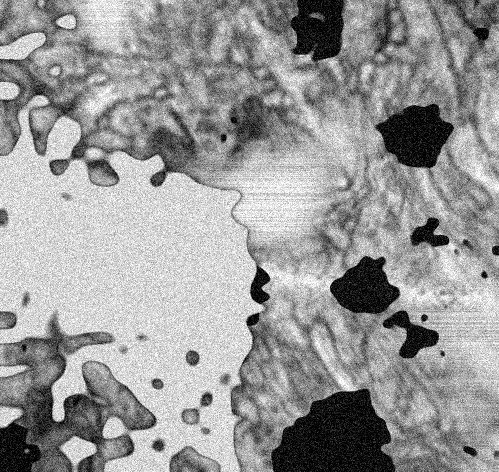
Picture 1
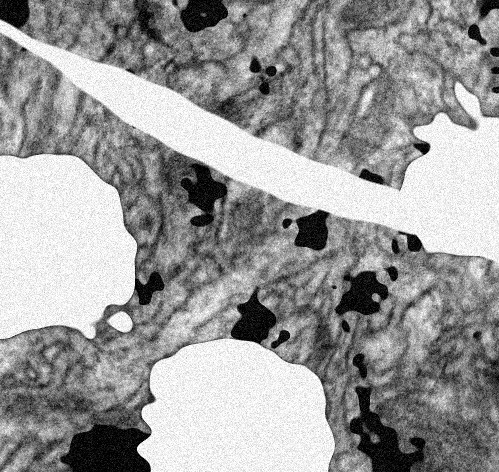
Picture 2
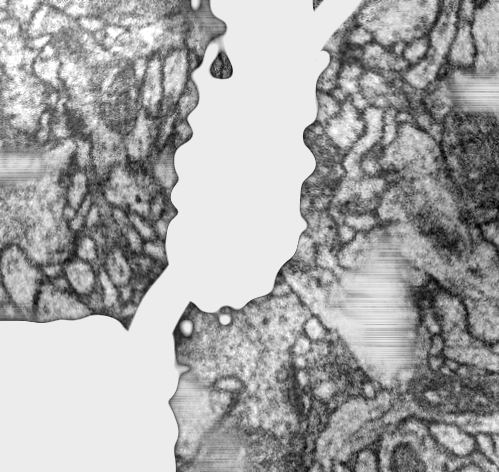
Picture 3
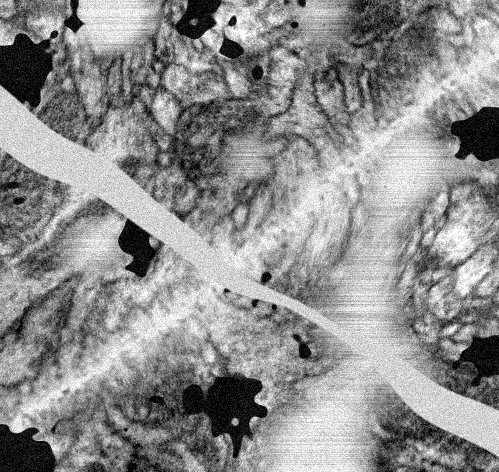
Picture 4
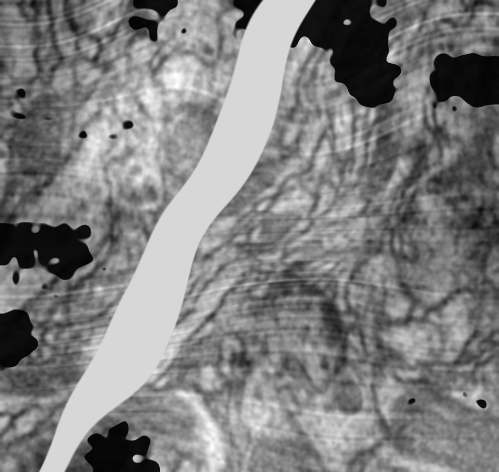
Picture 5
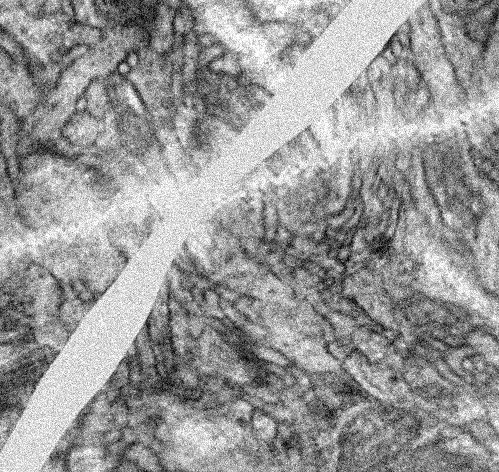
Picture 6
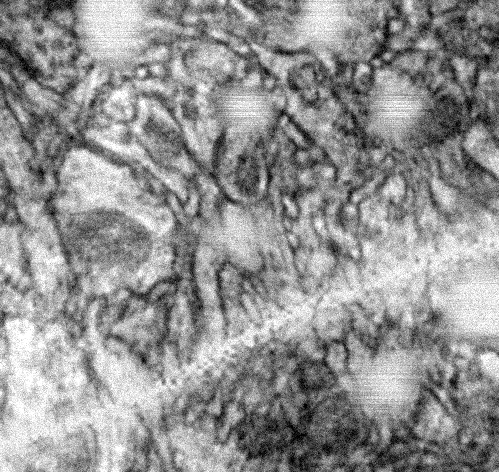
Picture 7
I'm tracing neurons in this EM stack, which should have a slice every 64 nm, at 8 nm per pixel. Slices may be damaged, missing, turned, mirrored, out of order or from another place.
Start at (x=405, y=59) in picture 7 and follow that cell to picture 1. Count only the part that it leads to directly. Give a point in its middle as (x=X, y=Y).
(x=383, y=81)

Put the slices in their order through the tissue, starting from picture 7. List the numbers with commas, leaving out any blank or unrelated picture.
7, 1, 6, 2, 5, 3, 4

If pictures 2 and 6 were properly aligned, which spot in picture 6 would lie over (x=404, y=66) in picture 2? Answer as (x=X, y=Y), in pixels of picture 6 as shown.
(x=96, y=60)

